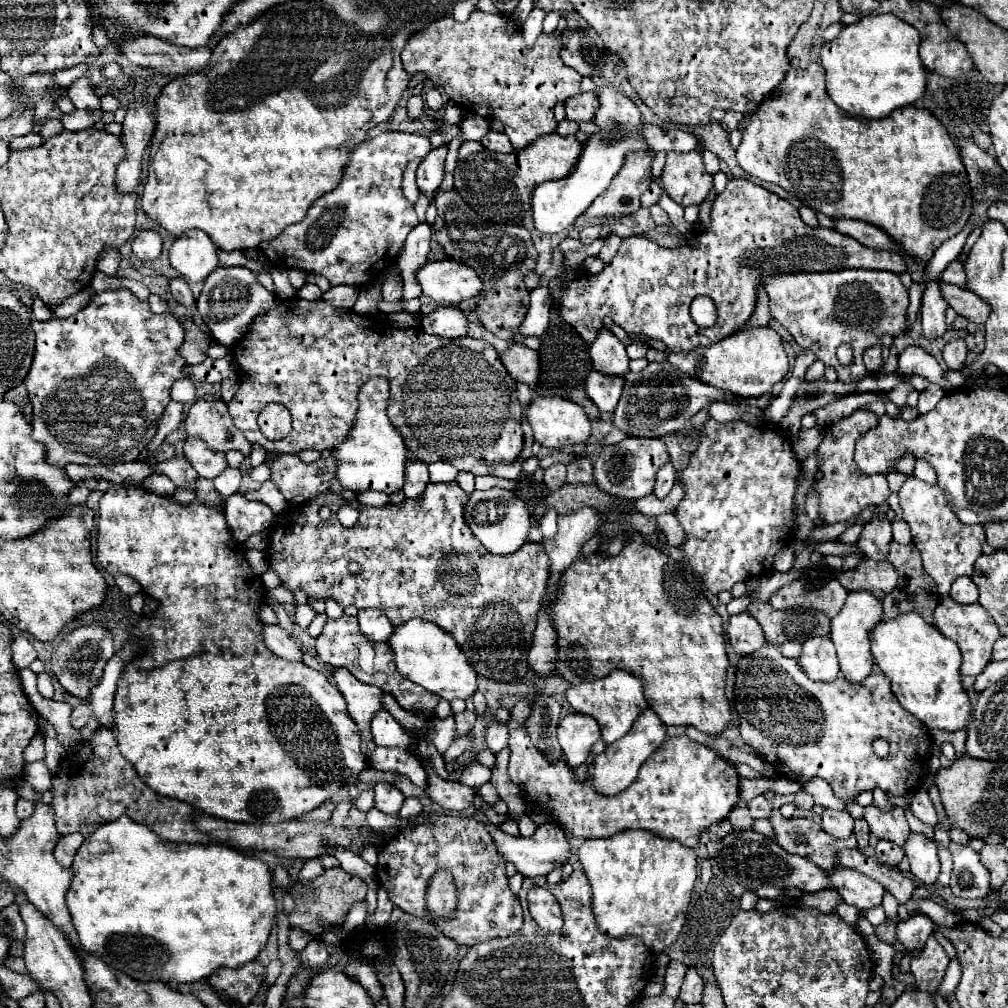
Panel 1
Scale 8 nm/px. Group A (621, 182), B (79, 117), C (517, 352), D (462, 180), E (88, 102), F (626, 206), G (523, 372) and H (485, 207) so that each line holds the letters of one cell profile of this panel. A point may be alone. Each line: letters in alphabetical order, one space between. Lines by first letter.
A F
B
C G
D H
E

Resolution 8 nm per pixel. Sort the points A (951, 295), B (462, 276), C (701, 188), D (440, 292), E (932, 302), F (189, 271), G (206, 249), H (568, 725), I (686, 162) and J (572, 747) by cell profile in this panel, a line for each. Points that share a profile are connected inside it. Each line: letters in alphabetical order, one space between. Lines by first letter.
A
B D
C I
E
F G
H J

